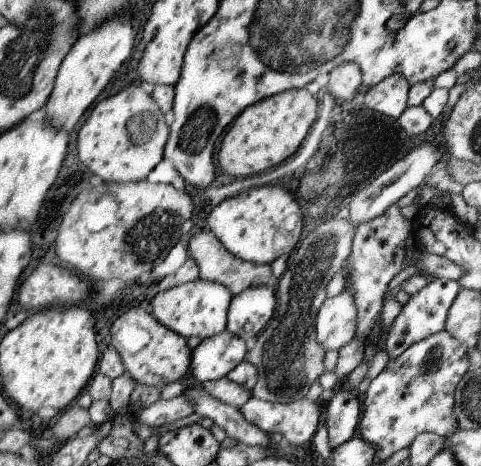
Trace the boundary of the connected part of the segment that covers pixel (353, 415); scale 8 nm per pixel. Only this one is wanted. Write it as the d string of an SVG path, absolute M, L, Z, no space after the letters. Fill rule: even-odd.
M340 390L326 408L330 447L336 448L358 435L362 407L354 390Z

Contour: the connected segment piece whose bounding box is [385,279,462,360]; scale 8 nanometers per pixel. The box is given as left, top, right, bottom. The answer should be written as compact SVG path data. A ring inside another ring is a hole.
M436 279L423 286L420 292L410 296L410 300L402 306L400 313L387 332L385 349L390 360L398 358L413 344L422 342L425 338L446 330L448 309L461 288L458 281Z

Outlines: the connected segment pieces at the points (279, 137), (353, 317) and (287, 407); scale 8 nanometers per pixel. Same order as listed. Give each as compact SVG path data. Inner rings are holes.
M306 87L287 90L255 102L243 110L222 138L220 168L235 178L254 176L296 154L317 117L317 98Z
M348 288L334 298L326 297L316 317L316 338L327 350L340 350L350 344L357 329L357 308Z
M305 396L295 399L294 402L285 403L266 402L250 397L248 402L243 404L239 409L250 424L254 424L254 426L257 426L266 433L278 432L278 434L282 434L284 442L295 447L302 446L302 444L312 440L318 430L320 414L322 414L320 412L320 400L310 402Z

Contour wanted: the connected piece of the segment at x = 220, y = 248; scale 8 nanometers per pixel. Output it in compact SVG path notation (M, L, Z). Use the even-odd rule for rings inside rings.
M205 226L202 230L196 228L184 242L188 256L198 264L199 278L223 284L233 295L240 294L250 287L266 286L275 282L270 265L259 265L232 256L214 233Z

